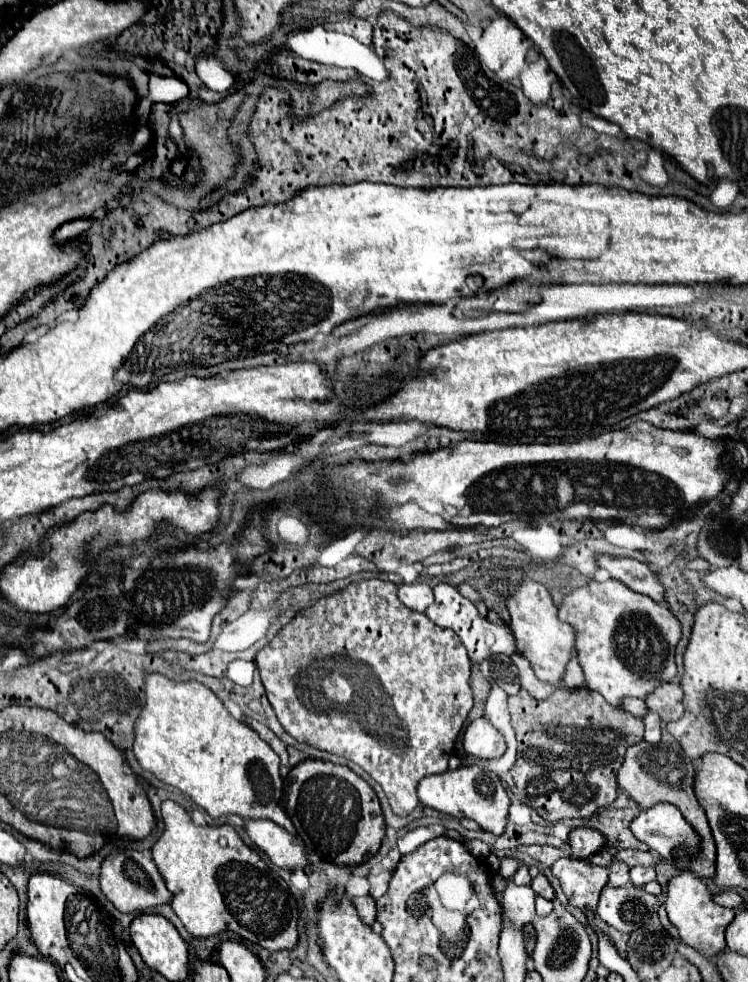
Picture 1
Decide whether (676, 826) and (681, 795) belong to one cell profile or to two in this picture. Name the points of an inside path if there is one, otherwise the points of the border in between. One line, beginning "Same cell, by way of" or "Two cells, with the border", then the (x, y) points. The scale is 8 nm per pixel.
Two cells, with the border (641, 809), (649, 809), (658, 803), (669, 803), (678, 807), (683, 818), (694, 828), (701, 841), (700, 854), (691, 860), (688, 869)

